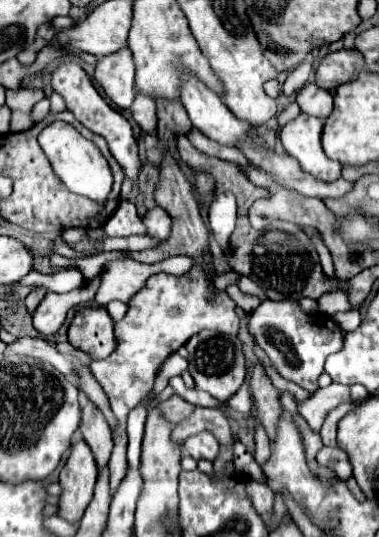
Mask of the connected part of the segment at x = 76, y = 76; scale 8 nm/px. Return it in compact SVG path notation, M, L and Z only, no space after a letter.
M69 61L69 63L61 63L55 71L53 71L53 77L51 77L51 85L53 89L67 101L67 109L77 117L77 121L81 121L87 129L91 129L93 133L99 133L107 139L109 143L109 149L111 149L111 155L117 159L117 163L121 167L125 167L125 173L127 177L133 181L137 179L139 175L139 167L143 165L143 161L139 159L139 149L137 149L137 141L133 137L133 131L131 131L131 125L129 121L119 113L115 111L113 107L109 107L105 103L105 99L97 93L97 89L93 87L93 83L89 81L87 73L81 69L81 65Z

